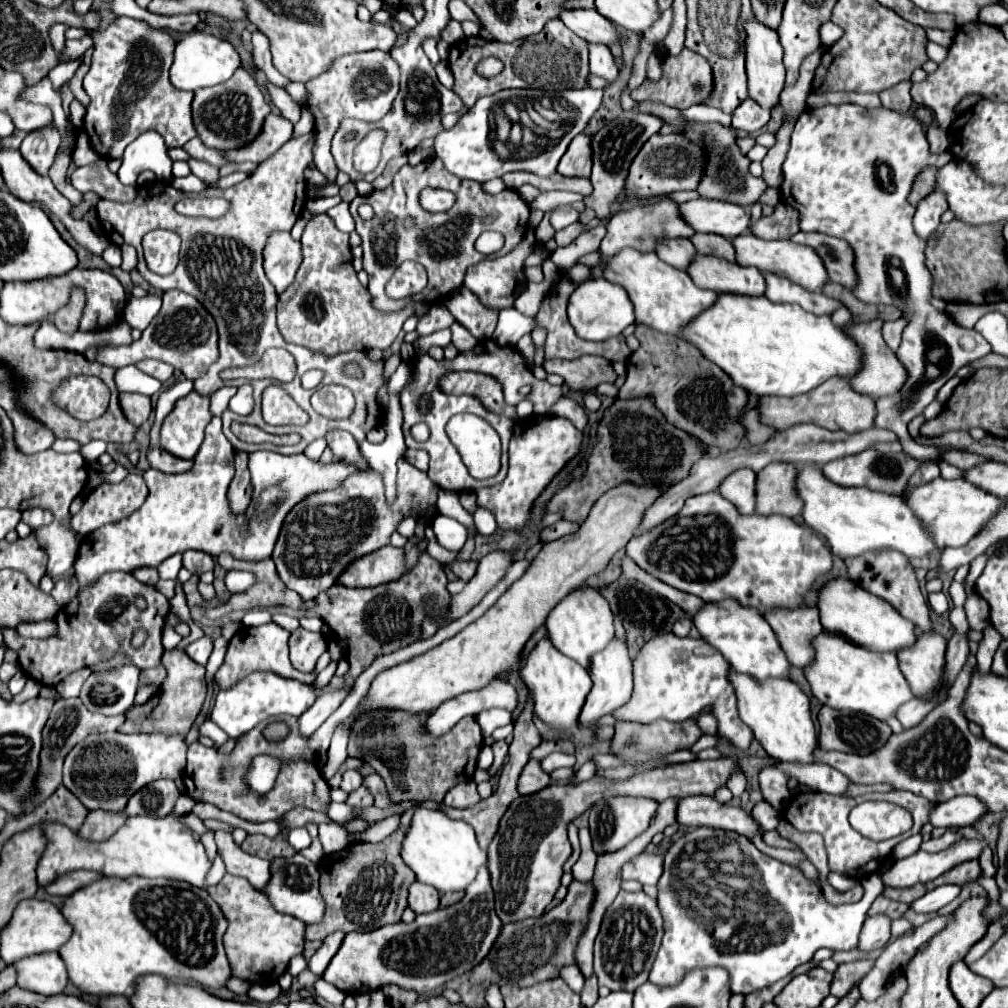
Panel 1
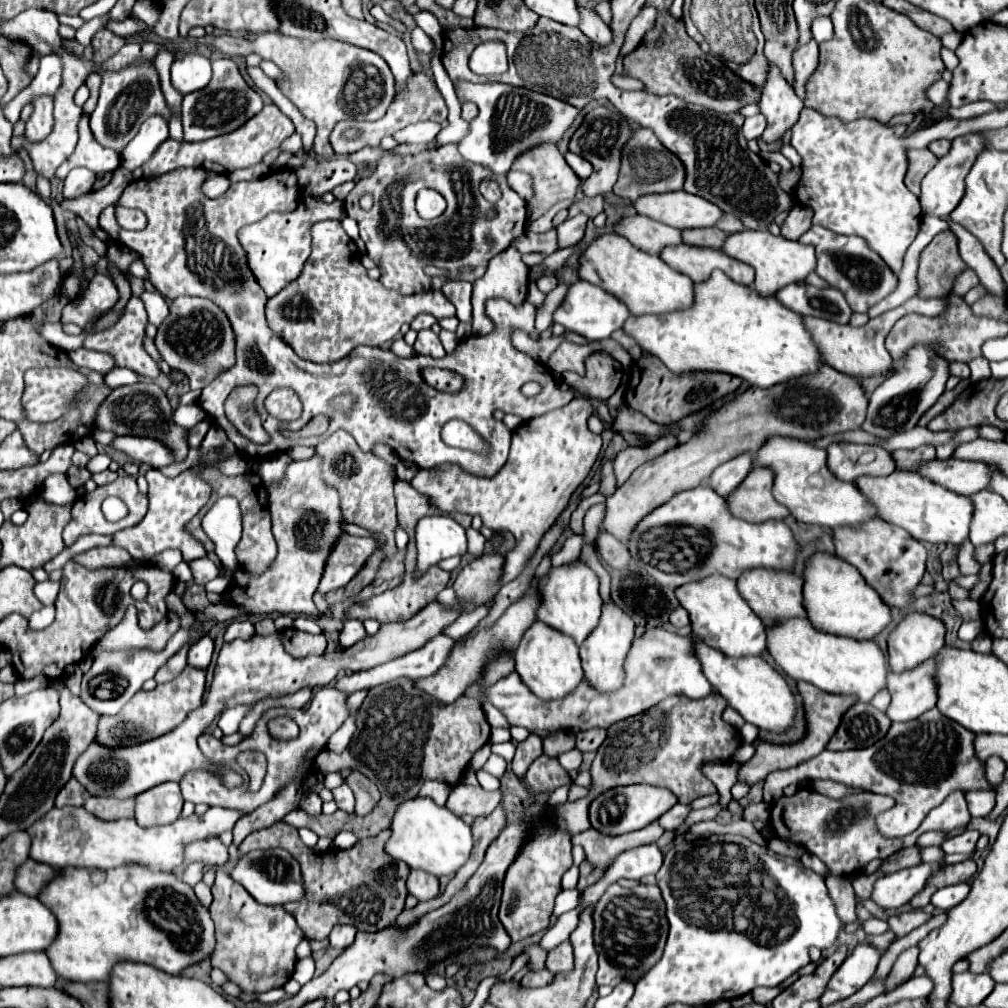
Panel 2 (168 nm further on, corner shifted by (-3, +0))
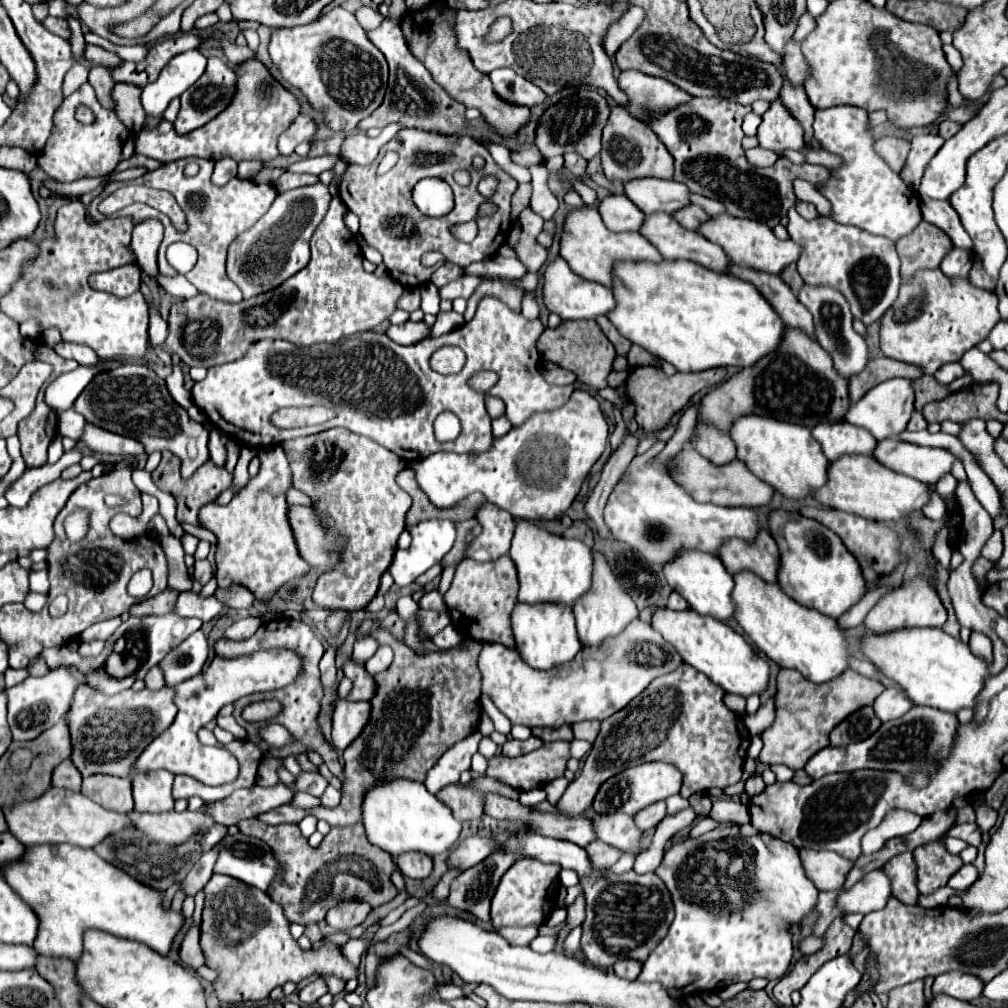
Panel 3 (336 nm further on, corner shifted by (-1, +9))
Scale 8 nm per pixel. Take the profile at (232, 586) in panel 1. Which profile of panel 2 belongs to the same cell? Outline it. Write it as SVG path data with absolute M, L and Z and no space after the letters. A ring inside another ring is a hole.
M220 498L204 516L202 528L216 544L216 556L220 558L222 566L228 568L230 574L234 574L238 570L234 544L238 544L242 534L242 516L238 502L234 502L232 498Z

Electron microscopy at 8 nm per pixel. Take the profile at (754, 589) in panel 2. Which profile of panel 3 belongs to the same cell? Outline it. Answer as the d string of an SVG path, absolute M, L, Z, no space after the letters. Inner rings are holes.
M764 529L760 531L760 539L756 539L756 547L748 547L748 543L740 543L732 539L724 551L720 551L720 561L724 563L728 573L736 573L748 569L762 577L764 581L776 581L778 573L778 547L770 533Z

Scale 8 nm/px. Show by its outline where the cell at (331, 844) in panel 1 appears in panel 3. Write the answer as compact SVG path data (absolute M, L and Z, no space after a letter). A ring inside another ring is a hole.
M466 639L470 643L468 651L458 651L458 649L450 649L450 651L442 651L442 653L426 653L426 655L418 655L412 649L408 649L406 645L398 643L394 649L394 661L392 665L382 671L376 673L376 685L378 691L374 695L372 703L372 715L370 715L370 725L364 729L362 737L356 739L352 745L346 747L344 751L344 775L345 780L342 782L342 797L340 805L336 809L324 809L324 807L316 807L316 809L294 809L290 805L282 805L276 807L264 815L258 815L260 821L268 823L268 825L280 825L280 823L300 823L304 819L304 815L314 815L316 819L324 819L328 821L332 827L334 825L354 825L358 821L362 821L362 797L364 791L374 785L374 783L388 783L392 779L398 777L406 777L412 781L424 781L426 773L436 765L436 761L442 757L444 751L448 751L456 741L468 737L470 733L474 733L478 729L478 721L480 721L480 685L482 685L482 675L476 667L478 661L478 653L482 649L482 643L476 643L472 639Z

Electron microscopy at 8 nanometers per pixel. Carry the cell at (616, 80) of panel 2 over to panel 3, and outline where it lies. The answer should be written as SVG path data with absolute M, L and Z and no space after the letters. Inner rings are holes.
M622 71L618 87L628 95L628 99L632 99L632 107L626 109L636 119L640 119L638 113L644 111L644 107L648 107L648 111L672 111L672 107L680 107L680 103L688 103L688 99L692 99L692 95L670 81L640 71Z

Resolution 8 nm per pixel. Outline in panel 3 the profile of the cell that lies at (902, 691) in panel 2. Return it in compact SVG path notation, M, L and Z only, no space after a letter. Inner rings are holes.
M888 687L882 695L876 697L876 701L872 703L876 717L886 723L888 719L896 719L902 717L908 709L910 709L910 701L906 697L904 691L896 689L896 687Z

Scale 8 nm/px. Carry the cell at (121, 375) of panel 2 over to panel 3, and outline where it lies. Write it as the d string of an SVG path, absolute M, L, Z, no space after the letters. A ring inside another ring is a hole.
M78 367L70 373L64 373L60 377L56 377L44 391L44 401L48 403L48 407L52 407L52 411L62 413L66 409L72 407L72 403L76 401L76 395L80 395L80 391L92 381L94 375L98 375L102 369L90 369L90 367Z

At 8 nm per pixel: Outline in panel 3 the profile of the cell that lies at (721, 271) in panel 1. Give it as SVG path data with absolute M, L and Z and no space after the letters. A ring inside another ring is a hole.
M658 211L658 213L648 215L648 219L644 219L644 227L640 227L640 235L644 235L660 251L662 259L688 259L688 261L694 261L716 273L728 273L730 259L726 257L722 247L714 245L712 241L708 241L706 237L702 237L696 231L688 231L688 229L680 227L680 223L676 223L676 219L670 217L668 213Z

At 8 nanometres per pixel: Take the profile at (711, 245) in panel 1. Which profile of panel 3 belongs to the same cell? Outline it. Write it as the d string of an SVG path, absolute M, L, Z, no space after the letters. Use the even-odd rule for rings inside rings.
M688 205L688 207L682 207L676 215L672 215L682 227L686 227L686 229L692 229L692 231L696 231L698 229L698 225L702 223L702 221L706 221L708 219L708 215L698 207L698 205Z

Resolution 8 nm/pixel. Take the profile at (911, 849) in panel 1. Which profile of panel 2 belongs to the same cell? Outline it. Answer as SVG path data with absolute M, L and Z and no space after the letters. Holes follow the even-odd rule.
M920 846L920 856L924 862L942 862L942 848L938 846Z

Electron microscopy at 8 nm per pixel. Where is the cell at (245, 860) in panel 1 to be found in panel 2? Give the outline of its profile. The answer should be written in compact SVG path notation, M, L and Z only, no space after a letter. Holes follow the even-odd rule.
M212 838L212 840L198 840L194 842L194 846L190 846L186 852L188 856L188 862L192 860L202 860L204 864L214 864L214 866L226 866L230 862L230 854L228 854L228 846L224 846L218 838ZM198 844L198 848L196 848ZM194 852L194 854L192 854ZM198 854L198 856L196 856Z

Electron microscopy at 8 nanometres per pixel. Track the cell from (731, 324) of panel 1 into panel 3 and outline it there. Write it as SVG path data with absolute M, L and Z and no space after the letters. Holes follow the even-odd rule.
M688 261L616 263L616 307L608 311L612 325L632 343L672 363L678 371L706 371L712 367L750 367L774 351L782 339L784 323L752 283L720 275Z

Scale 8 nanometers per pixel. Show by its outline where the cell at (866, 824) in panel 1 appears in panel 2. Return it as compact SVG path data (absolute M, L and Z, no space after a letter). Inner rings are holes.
M932 708L928 712L924 712L920 718L912 720L912 722L894 722L890 732L878 740L876 744L868 746L868 748L860 748L860 750L844 750L844 752L830 752L824 750L822 754L808 758L804 762L800 762L798 766L786 768L786 770L776 770L772 774L766 776L766 784L764 784L764 802L772 804L774 800L778 800L784 794L784 788L788 784L800 784L802 780L836 780L836 782L844 782L848 786L860 786L866 790L872 790L876 794L888 794L896 800L896 806L892 806L886 812L880 812L876 816L876 830L882 836L890 836L890 838L898 838L898 836L906 836L910 832L914 832L918 828L918 824L924 820L924 816L938 804L942 804L942 800L946 800L946 796L950 792L968 792L968 790L992 790L996 792L998 786L992 786L986 780L986 764L982 760L978 760L976 750L974 750L974 738L976 734L962 728L962 724L942 716L942 712L938 712L938 708Z

